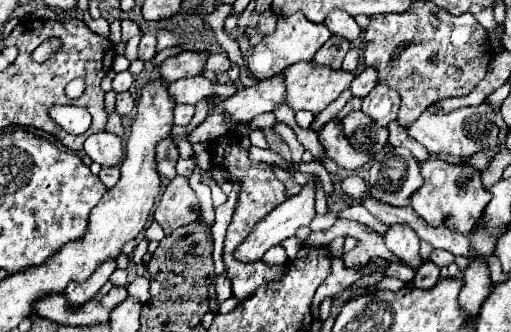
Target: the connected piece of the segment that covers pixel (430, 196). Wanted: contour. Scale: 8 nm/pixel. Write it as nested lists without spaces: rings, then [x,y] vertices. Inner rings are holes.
[[[431,157],[421,165],[421,175],[425,183],[411,195],[411,207],[415,209],[415,213],[421,215],[431,227],[443,225],[451,231],[467,235],[473,229],[475,221],[479,221],[487,201],[491,201],[491,195],[481,185],[479,171],[471,165],[453,165],[439,157]]]

